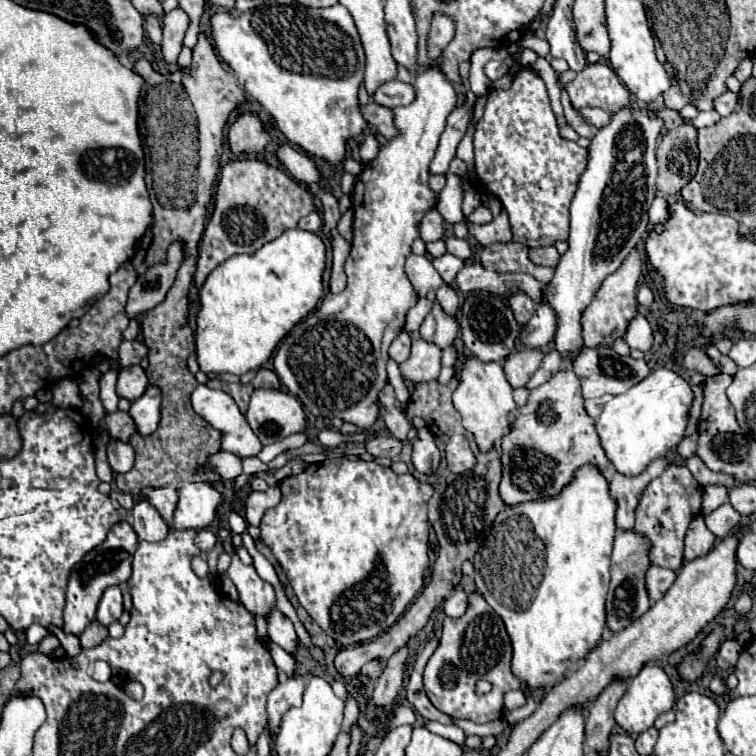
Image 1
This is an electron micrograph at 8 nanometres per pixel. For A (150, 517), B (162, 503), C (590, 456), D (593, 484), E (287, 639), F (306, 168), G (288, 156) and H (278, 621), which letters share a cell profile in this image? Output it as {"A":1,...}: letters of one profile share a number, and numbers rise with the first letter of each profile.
{"A":1,"B":2,"C":3,"D":4,"E":5,"F":6,"G":6,"H":5}

